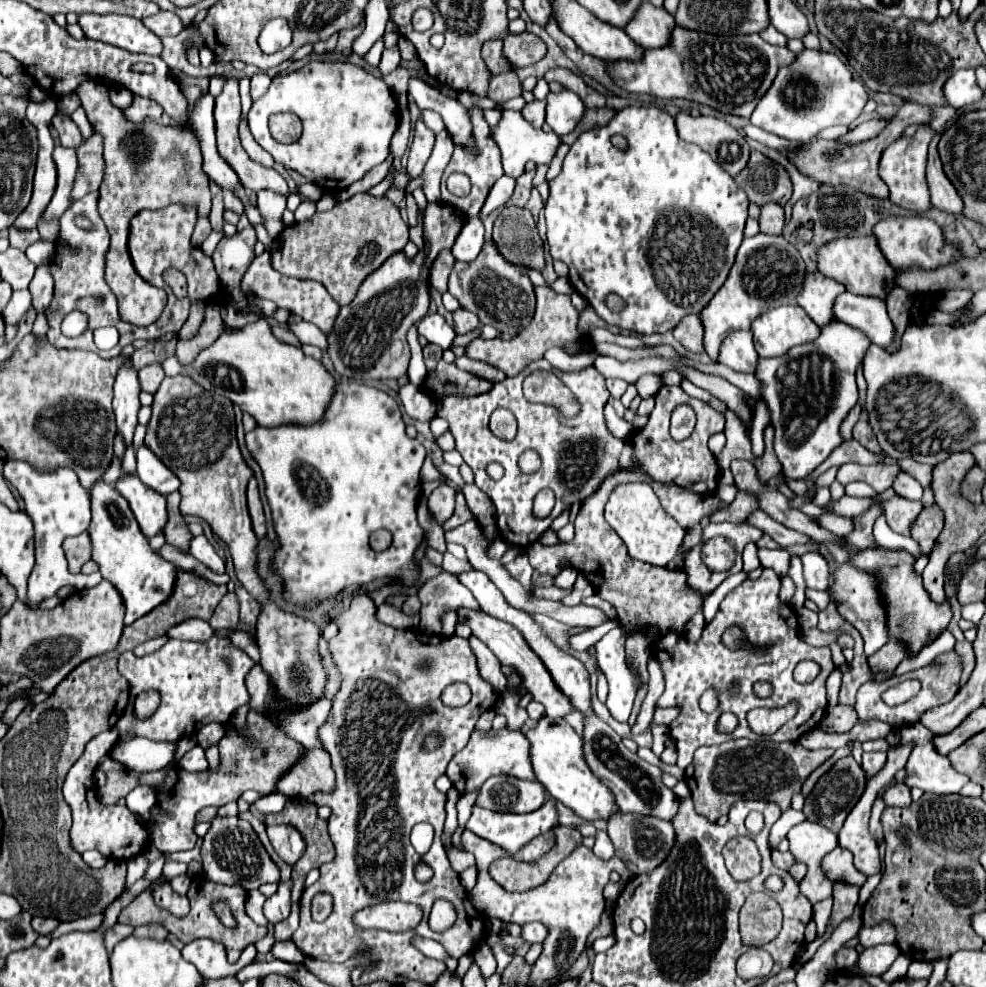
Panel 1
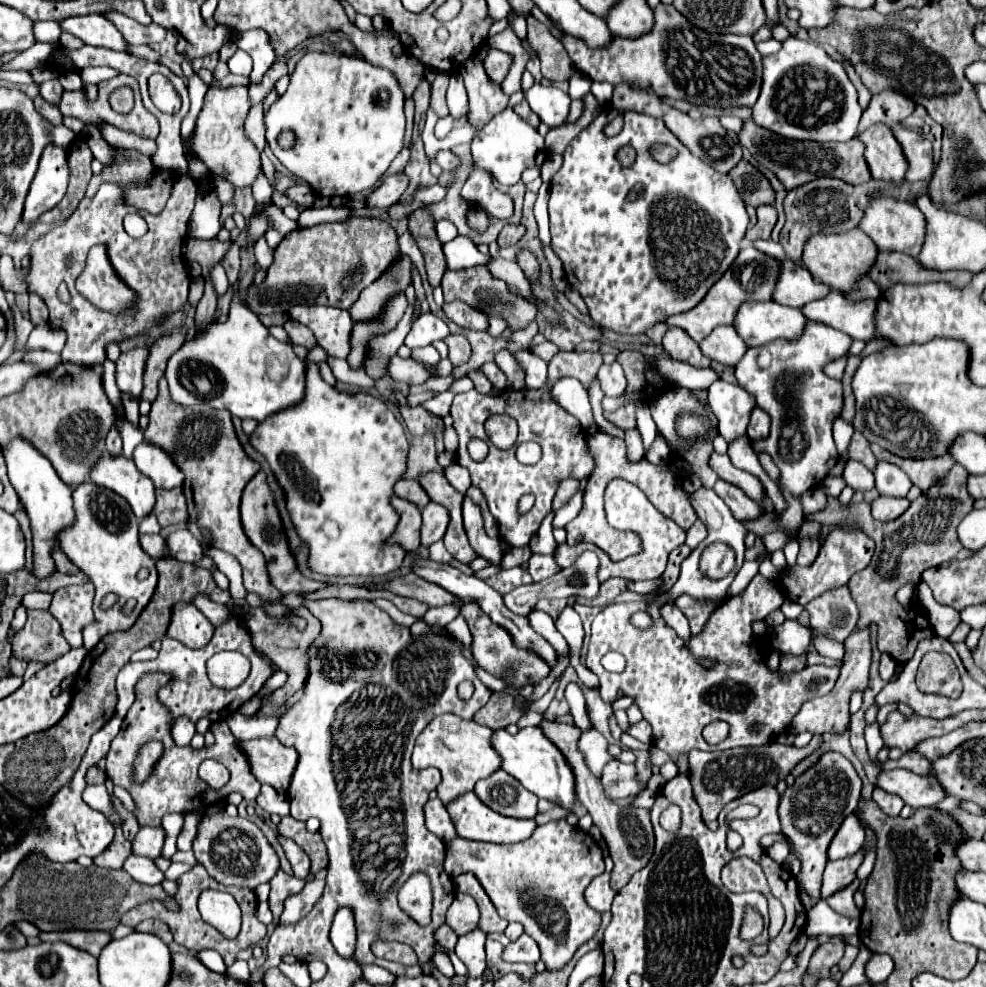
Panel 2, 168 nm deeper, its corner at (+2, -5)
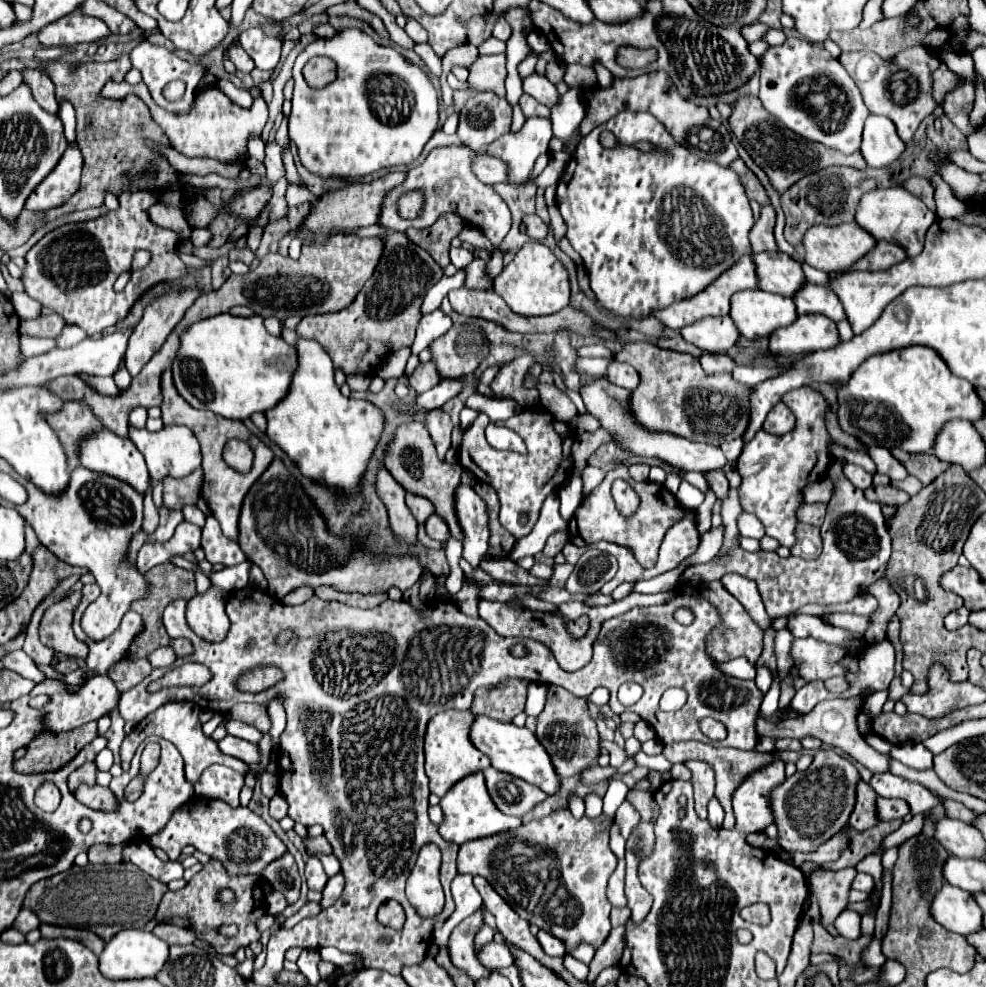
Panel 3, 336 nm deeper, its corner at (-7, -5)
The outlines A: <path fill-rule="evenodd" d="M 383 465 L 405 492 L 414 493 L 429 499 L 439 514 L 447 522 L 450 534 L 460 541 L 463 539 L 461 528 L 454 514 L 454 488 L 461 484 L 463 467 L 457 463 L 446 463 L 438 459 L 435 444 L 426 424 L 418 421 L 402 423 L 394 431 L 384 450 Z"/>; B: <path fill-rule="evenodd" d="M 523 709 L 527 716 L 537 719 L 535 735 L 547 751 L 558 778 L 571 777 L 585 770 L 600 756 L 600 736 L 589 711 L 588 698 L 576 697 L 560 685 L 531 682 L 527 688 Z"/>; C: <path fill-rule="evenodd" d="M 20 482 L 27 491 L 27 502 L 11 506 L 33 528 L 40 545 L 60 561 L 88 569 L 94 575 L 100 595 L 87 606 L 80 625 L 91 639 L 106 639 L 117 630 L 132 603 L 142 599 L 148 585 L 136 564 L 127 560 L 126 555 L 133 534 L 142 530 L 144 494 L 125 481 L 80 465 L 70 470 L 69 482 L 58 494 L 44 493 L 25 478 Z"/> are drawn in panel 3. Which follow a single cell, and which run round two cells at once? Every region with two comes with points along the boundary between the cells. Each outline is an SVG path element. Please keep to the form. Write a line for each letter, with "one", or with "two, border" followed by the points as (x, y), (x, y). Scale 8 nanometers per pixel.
A: one
B: two, border (547, 685), (546, 701), (536, 718)
C: one

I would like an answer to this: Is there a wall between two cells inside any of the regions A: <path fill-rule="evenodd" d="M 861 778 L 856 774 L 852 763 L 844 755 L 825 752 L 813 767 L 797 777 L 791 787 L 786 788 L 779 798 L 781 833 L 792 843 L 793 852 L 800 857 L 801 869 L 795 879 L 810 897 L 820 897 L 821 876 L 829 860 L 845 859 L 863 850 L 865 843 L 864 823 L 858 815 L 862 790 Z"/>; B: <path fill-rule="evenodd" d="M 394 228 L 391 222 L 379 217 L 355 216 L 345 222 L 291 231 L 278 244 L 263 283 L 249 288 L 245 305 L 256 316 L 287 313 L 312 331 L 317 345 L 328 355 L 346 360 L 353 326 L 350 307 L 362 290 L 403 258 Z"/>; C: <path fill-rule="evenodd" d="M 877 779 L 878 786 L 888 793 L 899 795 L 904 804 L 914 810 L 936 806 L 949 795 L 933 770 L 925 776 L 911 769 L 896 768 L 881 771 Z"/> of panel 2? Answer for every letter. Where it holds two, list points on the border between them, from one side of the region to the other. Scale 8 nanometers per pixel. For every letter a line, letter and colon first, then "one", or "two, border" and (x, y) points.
A: two, border (857, 813), (852, 812), (839, 825), (827, 849), (827, 857), (829, 859)
B: two, border (348, 310), (328, 304), (297, 303), (292, 304), (287, 309), (287, 312)
C: one

